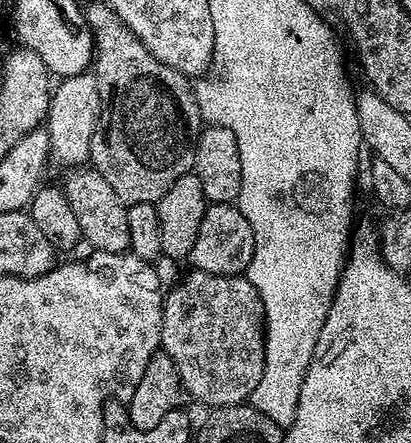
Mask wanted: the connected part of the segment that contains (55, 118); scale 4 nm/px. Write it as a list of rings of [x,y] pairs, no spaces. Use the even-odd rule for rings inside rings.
[[[88,71],[81,75],[62,78],[52,88],[51,106],[47,112],[45,128],[49,135],[50,160],[66,167],[83,167],[91,159],[91,140],[99,128],[99,78]]]

